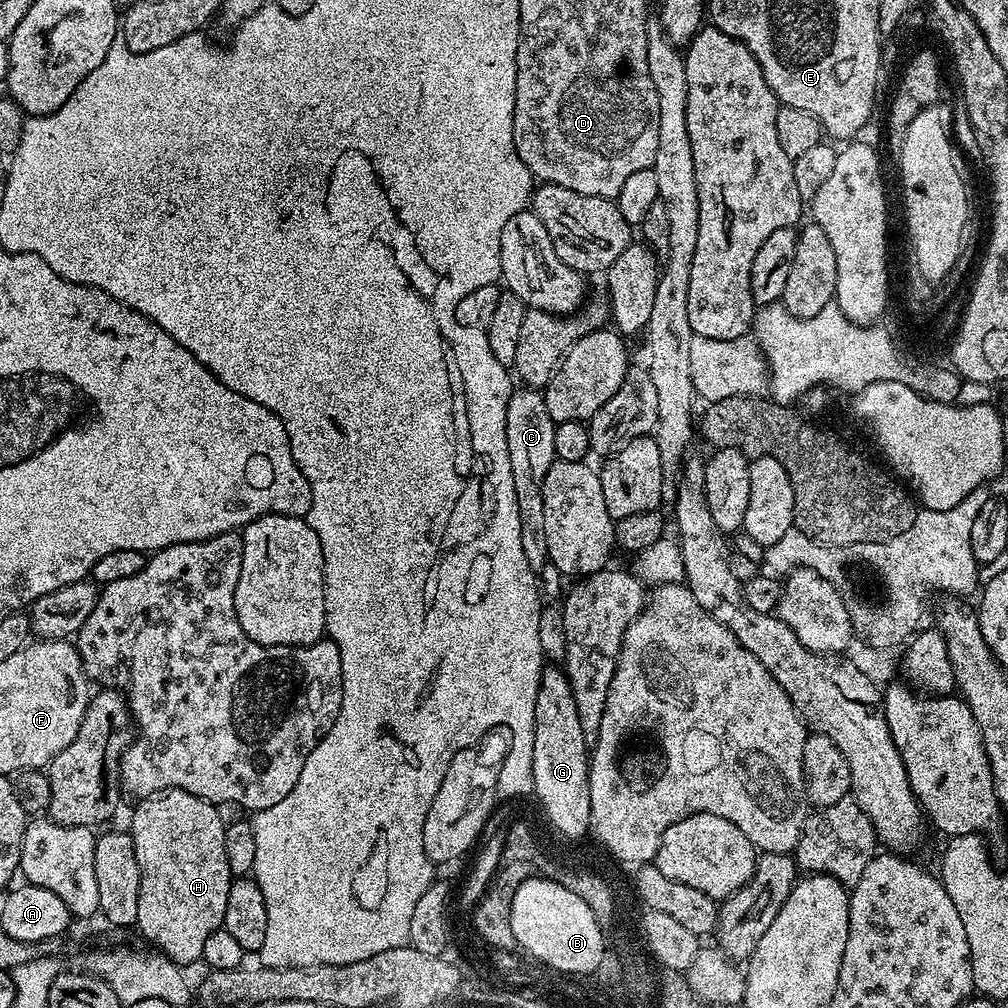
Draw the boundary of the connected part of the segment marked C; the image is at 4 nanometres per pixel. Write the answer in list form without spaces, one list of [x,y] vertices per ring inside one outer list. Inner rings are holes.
[[[521,389],[513,391],[510,402],[507,404],[507,446],[514,477],[515,496],[518,498],[519,521],[522,525],[522,552],[532,572],[540,574],[550,562],[549,546],[546,543],[545,503],[542,502],[541,486],[556,459],[554,450],[556,424],[550,418],[543,393],[537,389]]]

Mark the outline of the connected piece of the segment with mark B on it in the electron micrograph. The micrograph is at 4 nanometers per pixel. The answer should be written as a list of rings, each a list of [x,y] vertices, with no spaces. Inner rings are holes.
[[[544,874],[542,876],[532,876],[521,880],[513,894],[512,905],[509,907],[512,916],[512,924],[516,924],[516,936],[520,936],[520,940],[524,940],[524,944],[528,948],[532,948],[532,952],[536,952],[536,956],[541,956],[543,960],[548,960],[548,964],[556,964],[556,968],[592,968],[592,964],[596,964],[596,960],[600,960],[600,934],[604,930],[599,921],[596,920],[594,913],[591,912],[590,906],[582,900],[580,893],[574,890],[568,890],[559,879],[547,880]]]

